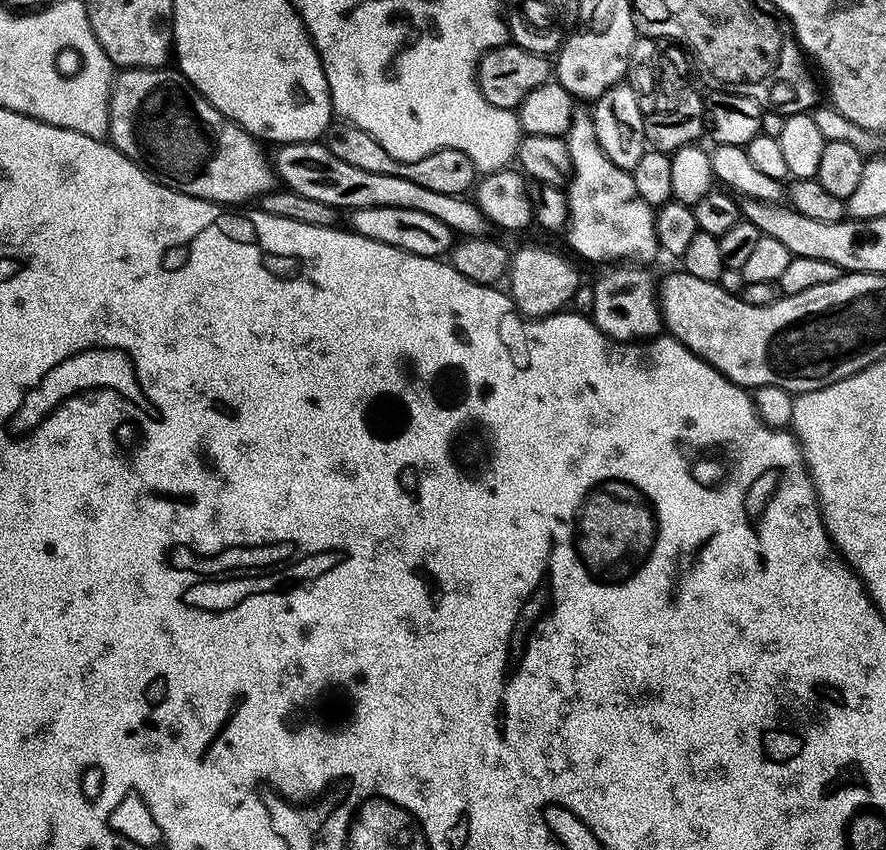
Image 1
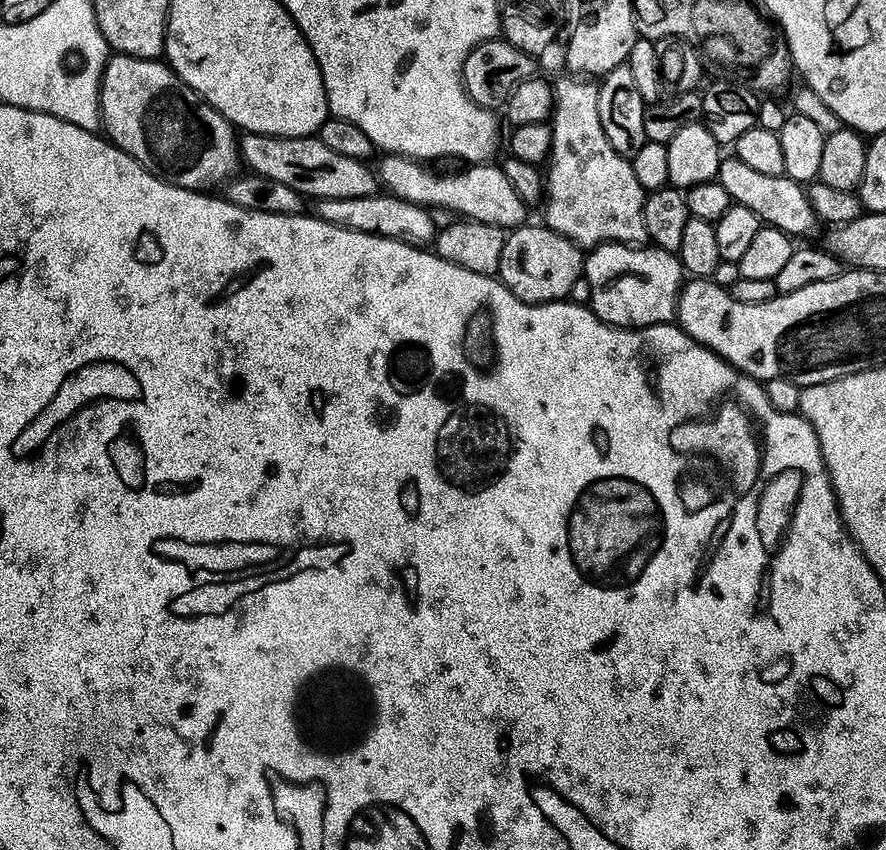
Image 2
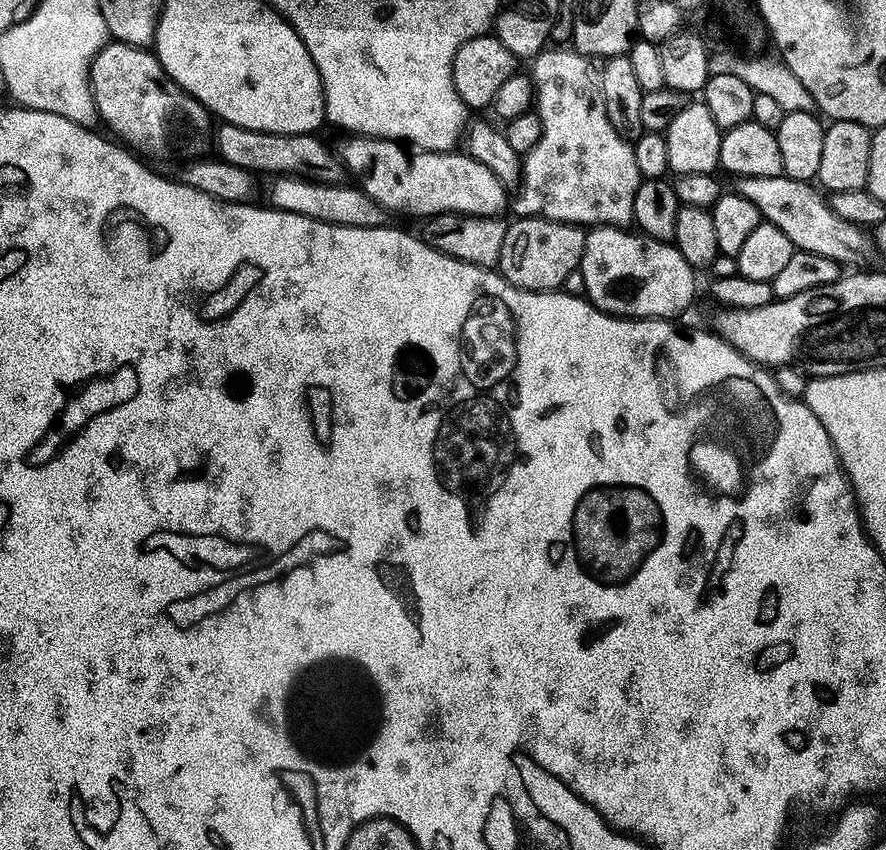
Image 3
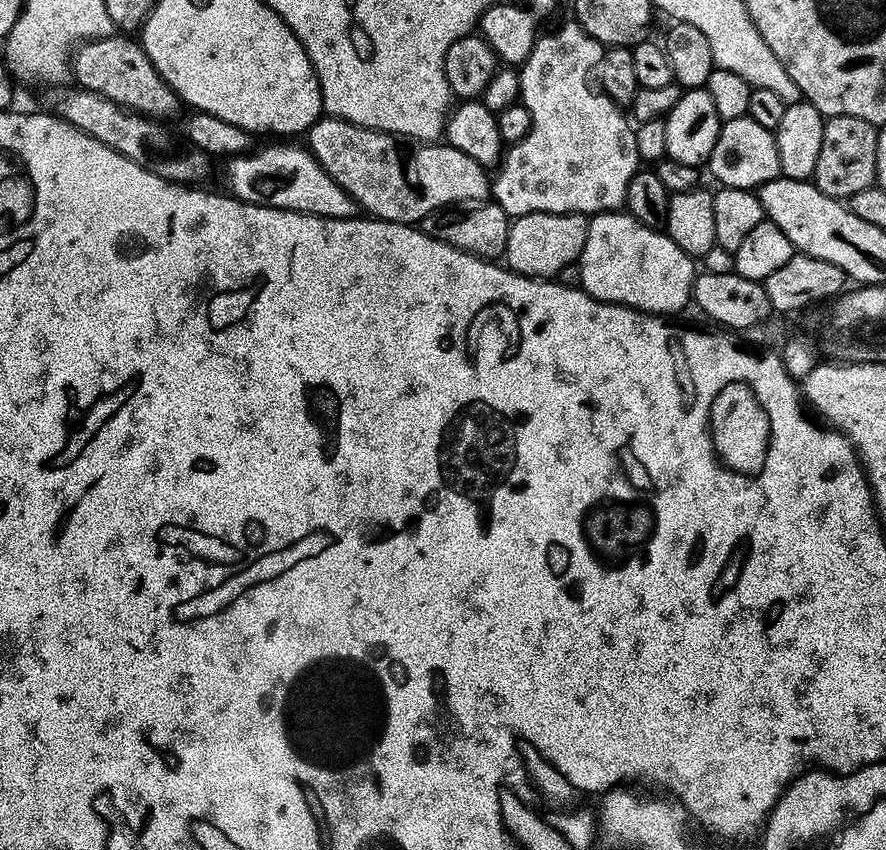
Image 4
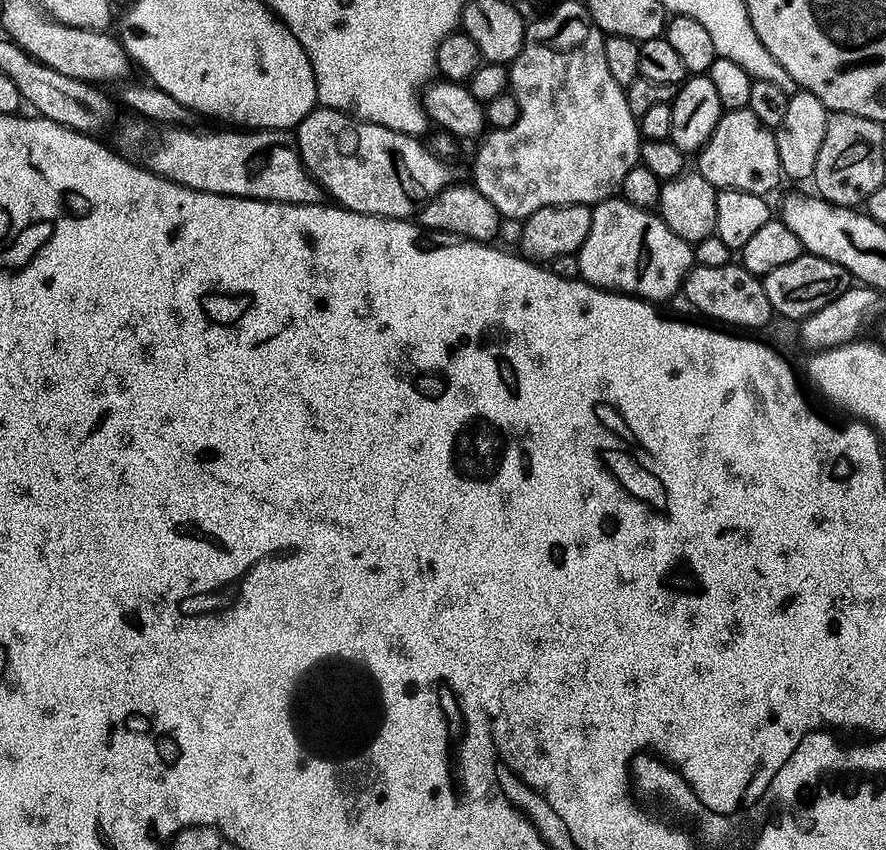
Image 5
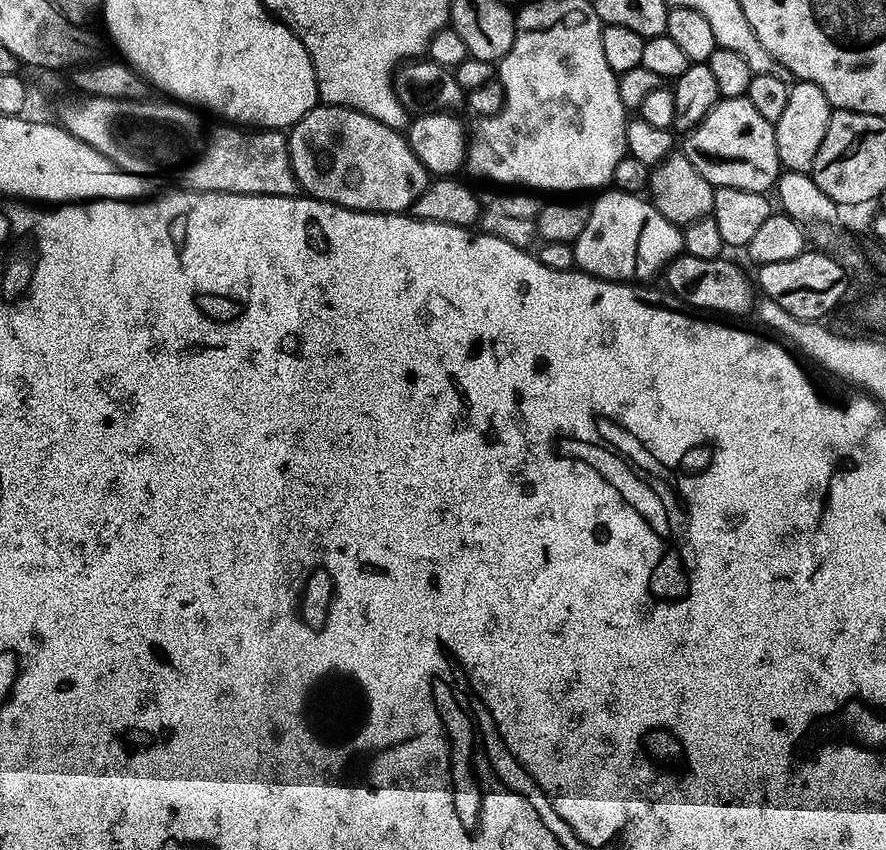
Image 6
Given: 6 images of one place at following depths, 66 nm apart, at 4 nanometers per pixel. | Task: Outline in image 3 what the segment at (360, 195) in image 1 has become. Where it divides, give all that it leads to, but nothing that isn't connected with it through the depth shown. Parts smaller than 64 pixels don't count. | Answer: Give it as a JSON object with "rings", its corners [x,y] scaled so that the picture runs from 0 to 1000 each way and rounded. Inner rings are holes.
{"rings":[[[249,145],[242,155],[242,172],[245,172],[244,179],[249,187],[283,202],[296,200],[314,207],[345,207],[350,212],[360,212],[362,216],[385,215],[391,199],[383,182],[376,175],[374,179],[359,161],[357,158],[305,158]]]}

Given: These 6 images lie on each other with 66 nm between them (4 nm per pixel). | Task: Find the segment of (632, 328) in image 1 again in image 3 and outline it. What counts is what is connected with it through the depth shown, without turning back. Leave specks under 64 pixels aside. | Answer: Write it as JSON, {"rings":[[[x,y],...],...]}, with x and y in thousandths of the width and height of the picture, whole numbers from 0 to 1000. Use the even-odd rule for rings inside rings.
{"rings":[[[673,266],[660,276],[659,280],[659,298],[657,299],[657,308],[652,316],[652,329],[659,333],[657,340],[658,347],[669,360],[677,367],[686,367],[690,372],[707,372],[711,376],[753,376],[762,378],[762,372],[767,372],[781,358],[781,352],[786,348],[786,325],[787,316],[779,313],[779,308],[774,308],[774,304],[770,304],[770,299],[763,293],[762,286],[753,282],[739,282],[733,278],[728,278],[718,271],[709,268],[688,268],[685,266]]]}

